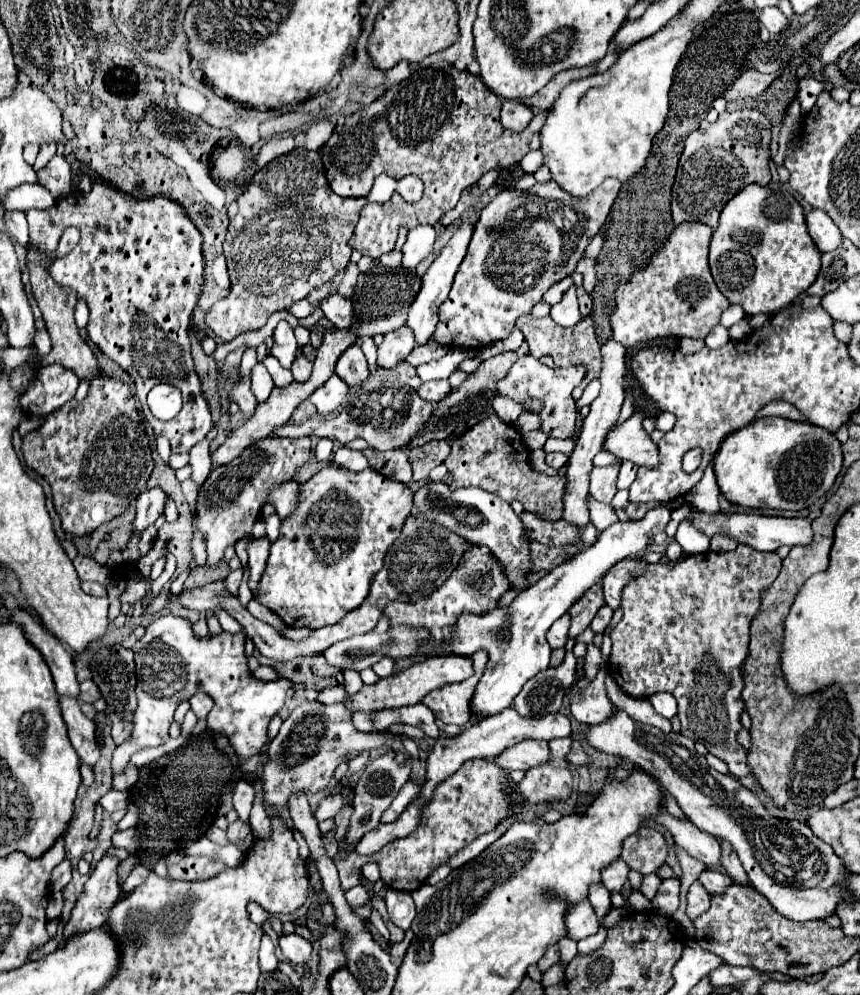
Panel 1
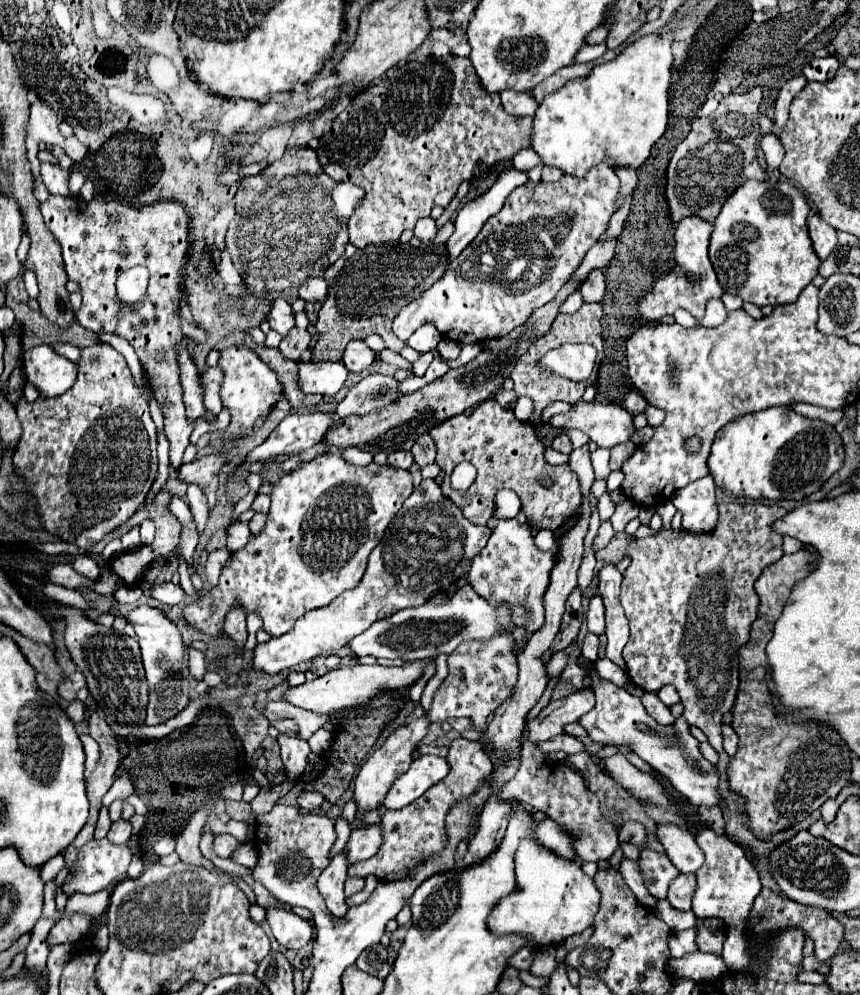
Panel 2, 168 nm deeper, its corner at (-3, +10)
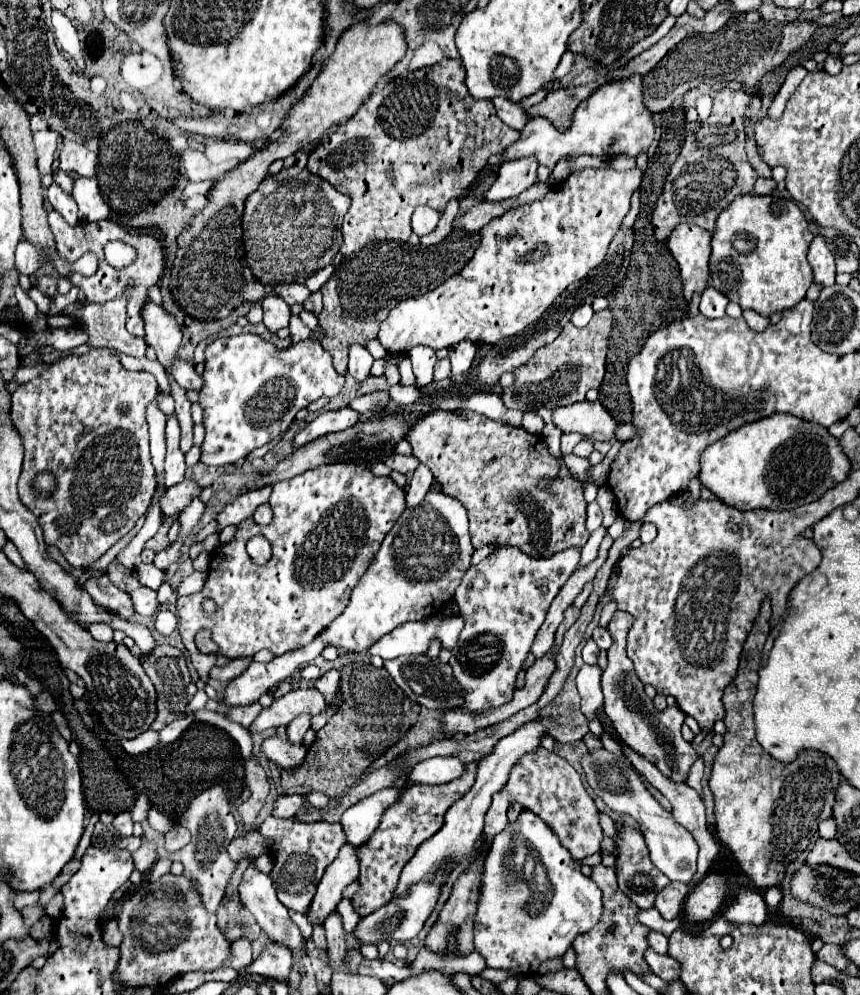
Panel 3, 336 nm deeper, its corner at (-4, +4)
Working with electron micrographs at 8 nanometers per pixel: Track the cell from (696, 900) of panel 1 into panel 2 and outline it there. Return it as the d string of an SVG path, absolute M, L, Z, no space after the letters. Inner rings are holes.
M683 873L669 885L667 901L679 911L691 911L691 899L695 893L695 873Z

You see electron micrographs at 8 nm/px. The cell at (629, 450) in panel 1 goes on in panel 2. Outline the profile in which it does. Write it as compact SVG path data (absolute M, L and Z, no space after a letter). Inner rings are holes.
M575 403L571 411L555 415L549 421L553 427L579 429L591 437L599 447L615 447L625 443L635 433L633 417L621 407L611 403Z

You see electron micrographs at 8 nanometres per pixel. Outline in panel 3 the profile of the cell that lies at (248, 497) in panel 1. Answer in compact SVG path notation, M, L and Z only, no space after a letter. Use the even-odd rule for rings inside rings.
M344 407L344 409L338 409L338 411L324 411L312 423L308 423L300 433L296 433L296 437L292 439L292 445L296 449L304 447L306 443L310 443L310 441L314 441L322 435L344 431L358 421L360 421L360 415L356 411L352 411L350 407Z

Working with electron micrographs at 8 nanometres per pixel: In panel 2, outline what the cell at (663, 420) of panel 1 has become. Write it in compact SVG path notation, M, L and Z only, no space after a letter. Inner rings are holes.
M647 407L645 409L645 417L647 417L647 425L649 427L657 427L657 425L661 425L663 423L663 419L665 419L665 413L661 411L661 409L657 409L657 407Z

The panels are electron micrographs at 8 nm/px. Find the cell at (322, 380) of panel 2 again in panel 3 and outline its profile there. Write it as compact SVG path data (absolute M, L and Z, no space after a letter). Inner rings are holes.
M242 333L228 339L216 339L206 349L206 369L204 369L204 389L200 391L200 405L204 409L204 427L206 439L202 443L202 463L220 467L234 463L254 449L268 445L282 431L290 427L290 419L308 407L308 403L320 397L336 397L344 387L344 375L338 373L332 365L332 357L318 341L306 339L304 343L290 345L284 351L272 347L272 343L262 341L258 335Z

